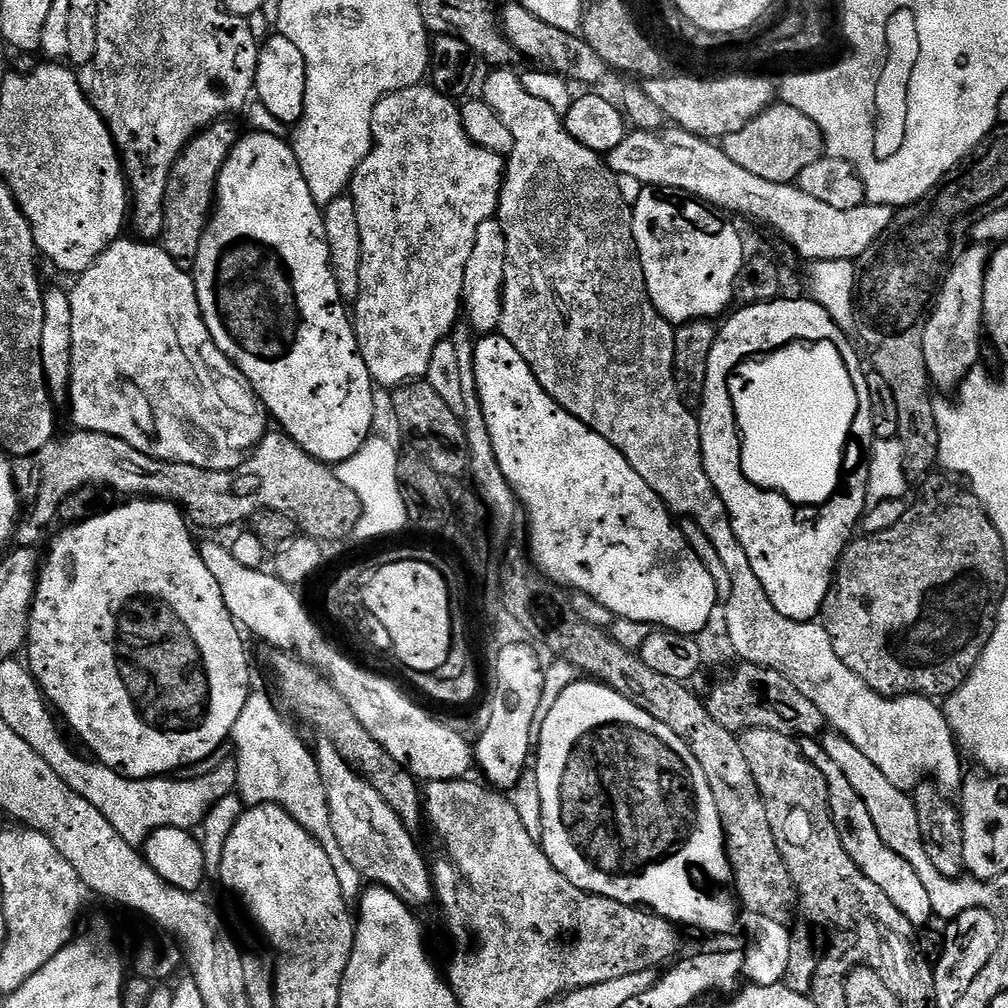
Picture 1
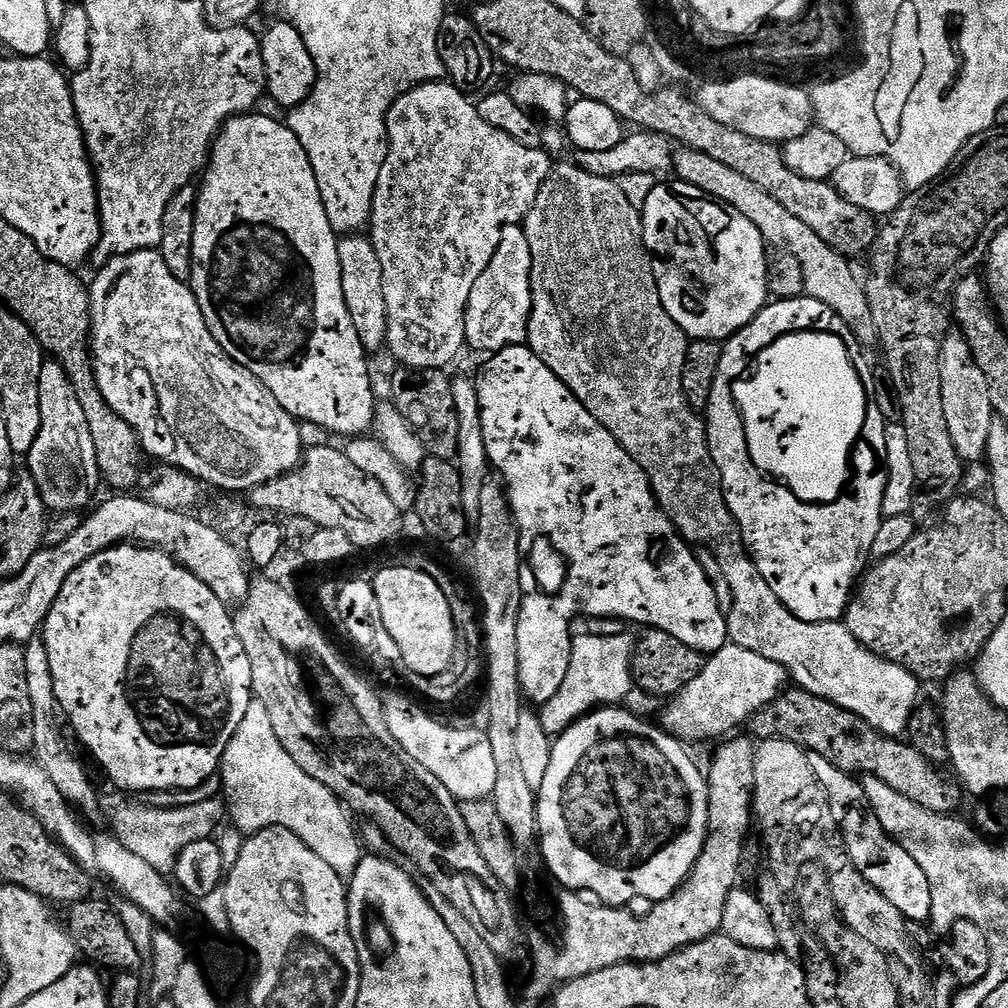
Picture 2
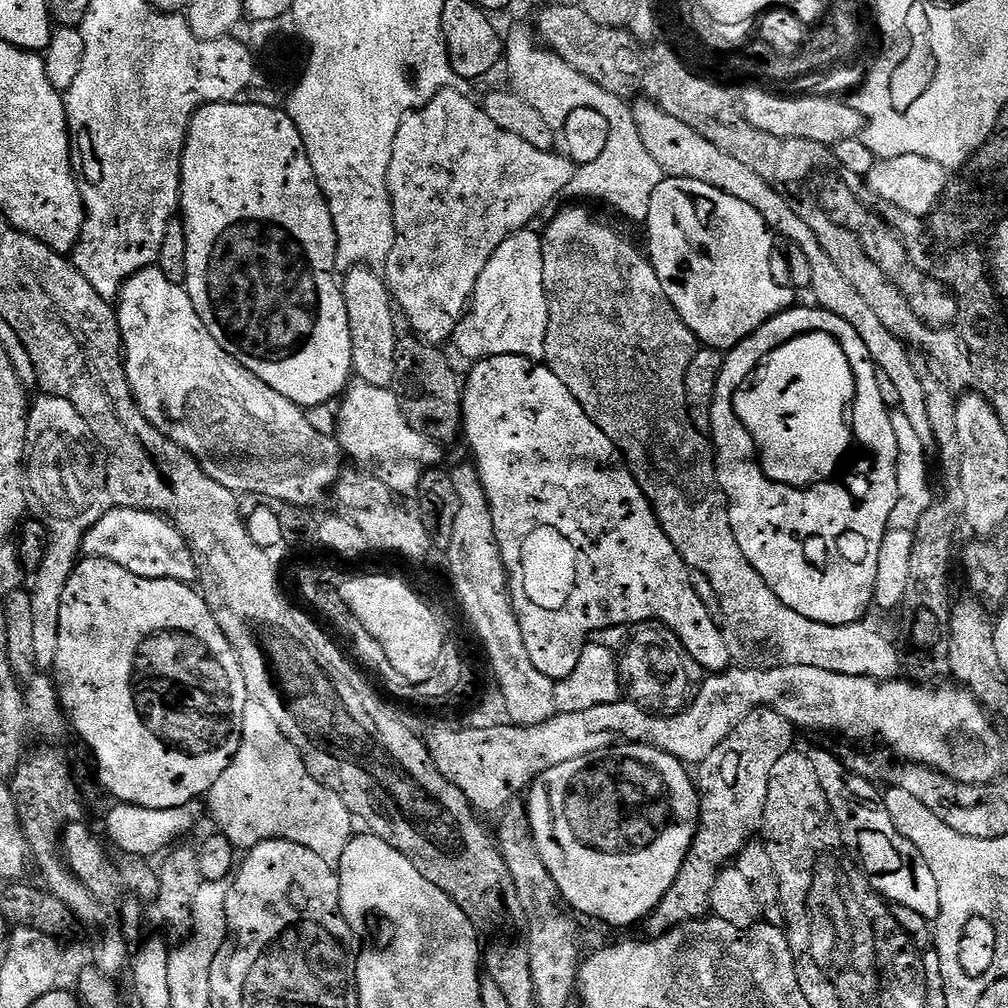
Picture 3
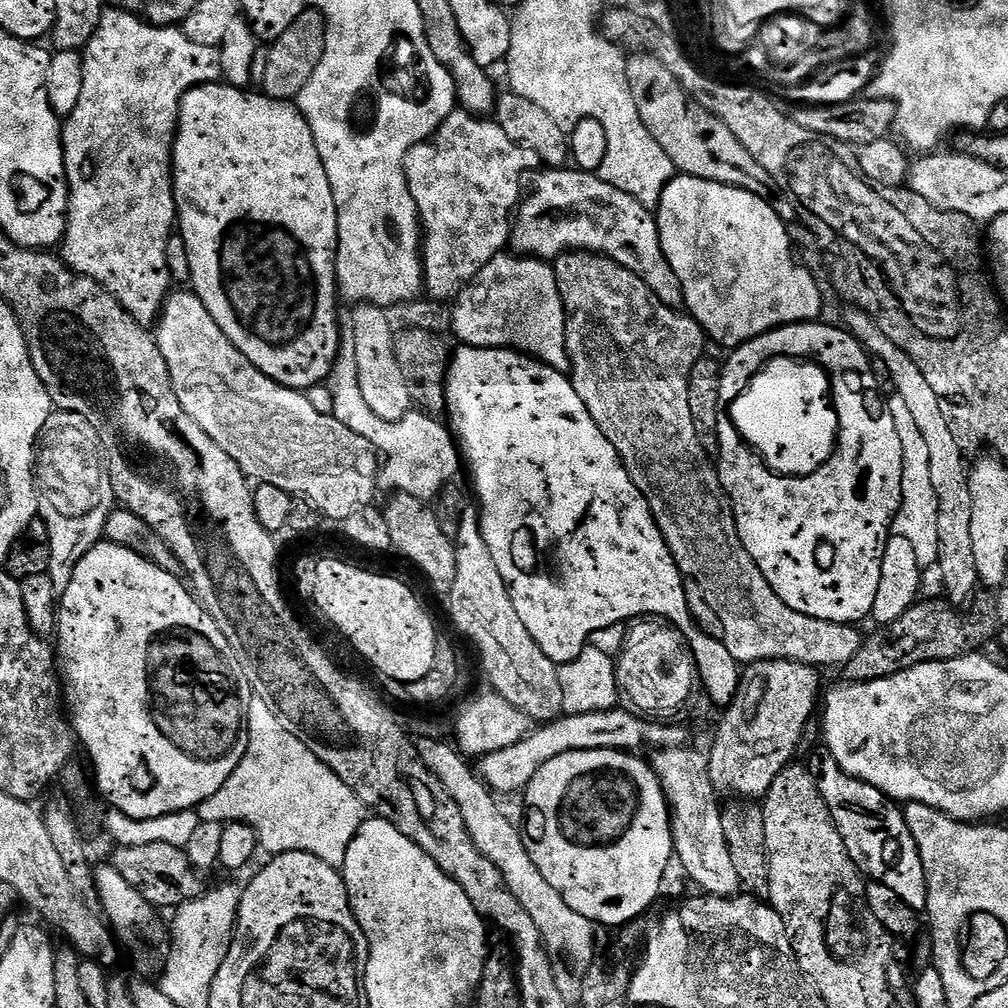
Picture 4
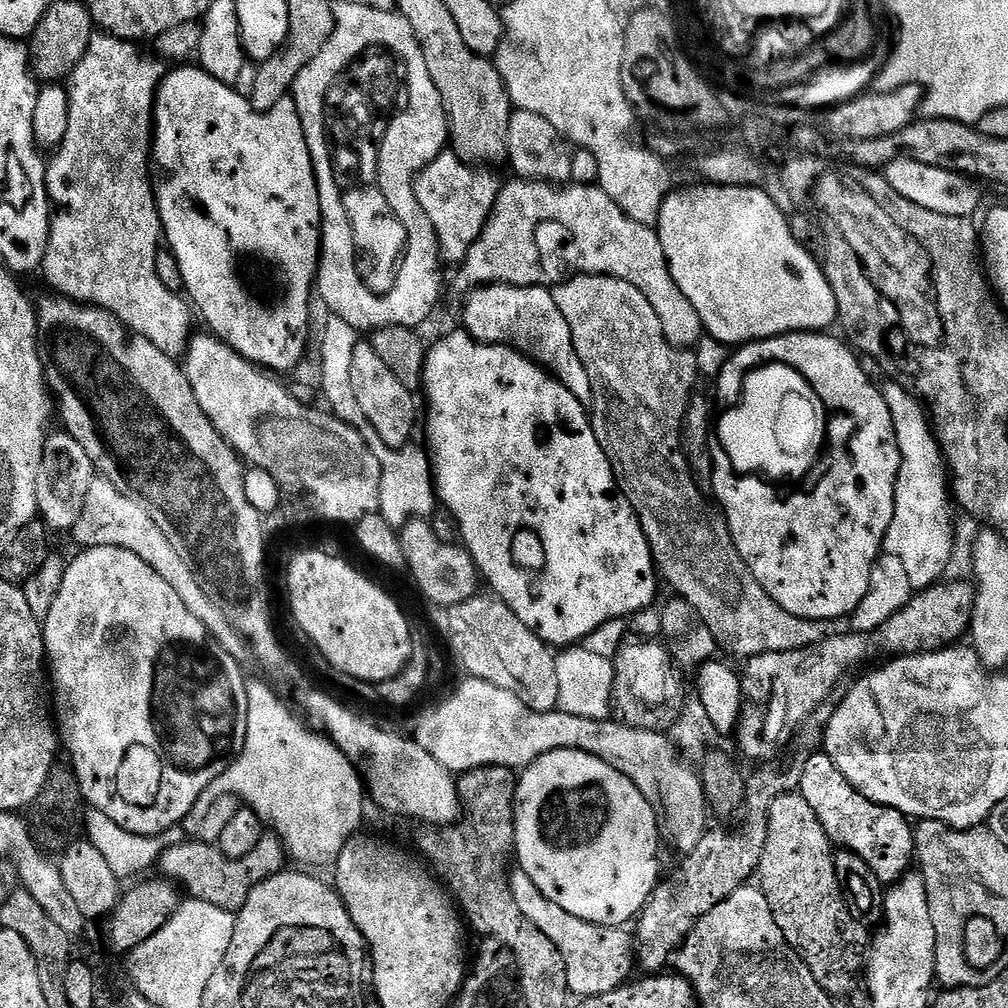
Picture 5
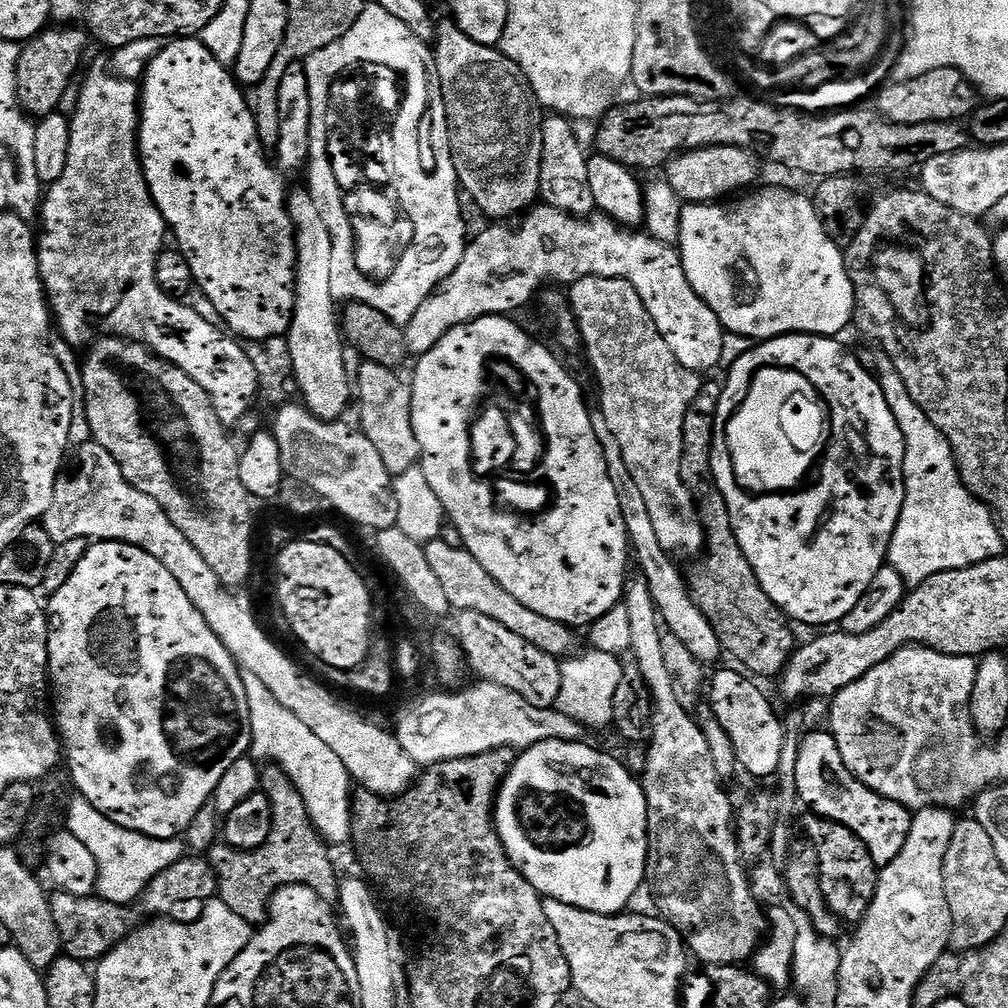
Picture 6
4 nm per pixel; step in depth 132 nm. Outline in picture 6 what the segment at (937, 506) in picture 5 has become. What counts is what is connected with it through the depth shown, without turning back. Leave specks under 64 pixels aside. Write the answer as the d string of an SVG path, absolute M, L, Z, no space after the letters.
M880 358L876 368L882 394L886 394L886 402L904 435L904 509L888 547L887 563L894 570L898 570L898 574L902 574L905 585L915 586L926 582L926 578L934 574L974 566L978 562L986 562L1001 555L1005 551L1006 537L1000 533L997 517L992 508L976 496L972 496L970 490L963 484L950 442L937 426L934 426L934 422L927 417L927 414L915 404L909 391L906 390L905 382L900 380L898 370L891 361Z

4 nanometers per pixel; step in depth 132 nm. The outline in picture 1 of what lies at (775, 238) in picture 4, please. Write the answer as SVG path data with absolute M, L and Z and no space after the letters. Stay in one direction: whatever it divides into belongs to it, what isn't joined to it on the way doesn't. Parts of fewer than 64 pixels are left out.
M644 186L639 191L640 197L636 204L634 200L631 205L632 229L654 306L673 326L689 324L691 320L716 318L719 312L727 313L728 303L733 303L736 283L746 259L744 240L739 230L728 221L731 219L722 214L721 209L714 204L705 204L699 196L692 196L678 188Z

